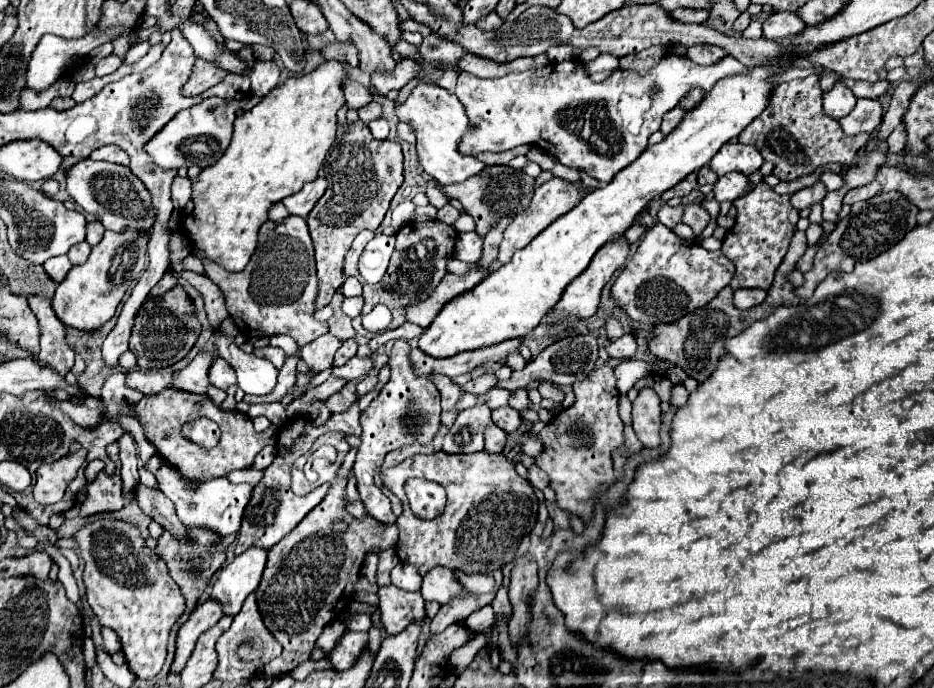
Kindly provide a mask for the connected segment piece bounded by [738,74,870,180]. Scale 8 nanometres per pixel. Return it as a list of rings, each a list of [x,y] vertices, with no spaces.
[[[816,74],[808,76],[808,78],[800,78],[800,80],[792,80],[792,82],[784,82],[778,84],[776,90],[770,94],[768,98],[768,106],[764,108],[764,112],[760,116],[754,118],[754,122],[750,122],[738,136],[738,142],[742,144],[752,144],[758,146],[760,154],[764,156],[764,160],[774,164],[774,176],[780,180],[798,180],[800,176],[808,176],[814,170],[818,170],[824,164],[830,162],[838,162],[844,168],[850,168],[856,160],[856,154],[860,148],[866,146],[866,142],[870,140],[870,134],[862,134],[862,136],[848,136],[844,134],[844,130],[840,130],[840,124],[830,118],[828,114],[824,114],[822,108],[822,88],[820,88],[820,78]]]

